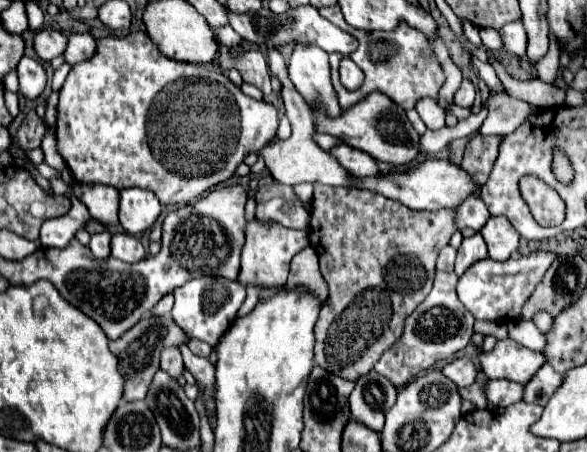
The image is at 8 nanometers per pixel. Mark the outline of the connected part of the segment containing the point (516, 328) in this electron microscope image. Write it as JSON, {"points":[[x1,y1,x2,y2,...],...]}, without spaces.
{"points":[[510,321,508,323,508,333,514,341,518,341,520,345,534,349,534,351,542,351,546,347,546,335,532,323,532,321]]}

